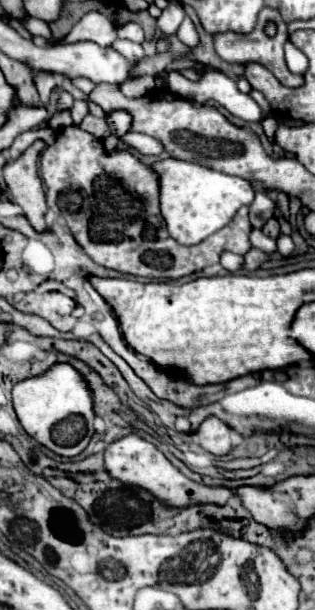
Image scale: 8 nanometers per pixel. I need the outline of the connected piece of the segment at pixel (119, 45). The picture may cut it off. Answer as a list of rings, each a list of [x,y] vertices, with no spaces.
[[[118,39],[118,41],[114,41],[114,43],[112,43],[112,47],[114,47],[118,53],[122,53],[124,57],[132,59],[132,61],[142,61],[142,59],[146,57],[146,55],[144,55],[142,45],[138,45],[138,43],[134,43],[134,41]]]

